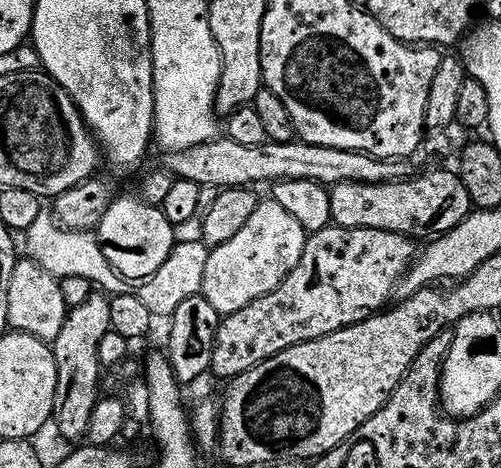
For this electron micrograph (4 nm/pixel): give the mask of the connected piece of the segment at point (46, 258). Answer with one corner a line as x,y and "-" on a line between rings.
43,211
36,219
35,225
27,233
30,256
57,278
74,278
87,280
109,295
120,295
126,292
126,282
117,274
112,262
106,258
100,242
83,231
64,229
49,213

